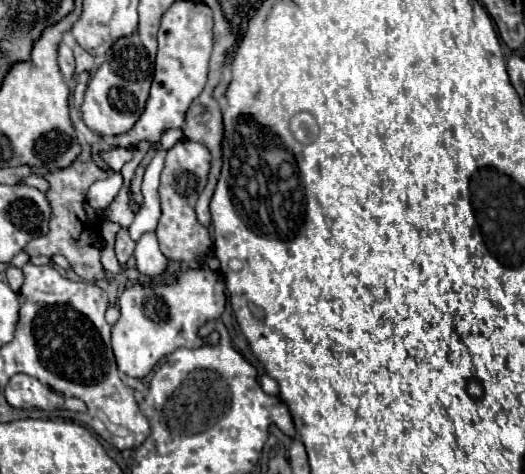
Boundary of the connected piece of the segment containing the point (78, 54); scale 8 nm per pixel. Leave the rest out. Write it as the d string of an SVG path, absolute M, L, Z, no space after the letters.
M73 46L73 54L75 54L75 78L81 74L81 72L89 72L93 70L93 56L87 54L81 46Z

